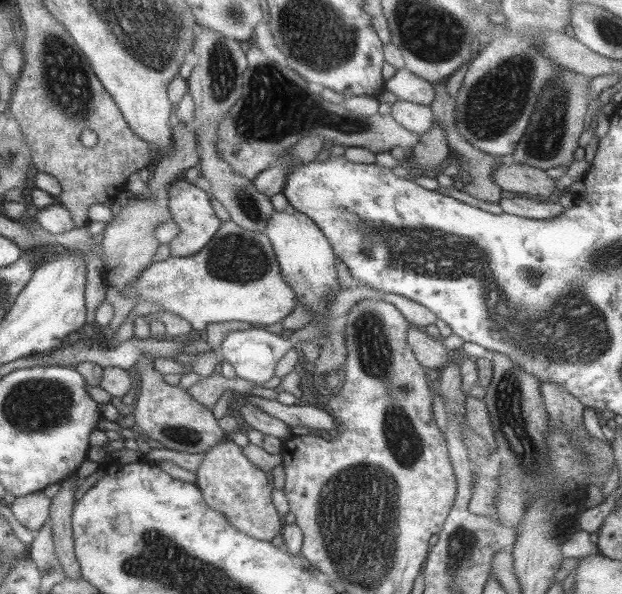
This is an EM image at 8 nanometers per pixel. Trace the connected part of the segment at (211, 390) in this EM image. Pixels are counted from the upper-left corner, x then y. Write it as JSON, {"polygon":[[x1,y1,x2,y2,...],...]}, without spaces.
{"polygon":[[215,372,213,377,189,387,188,393,197,402,200,402,209,410,213,410,215,403,220,400,220,396,225,390,233,390,238,396,241,396,243,390,251,390,255,383,241,377,225,378]]}

